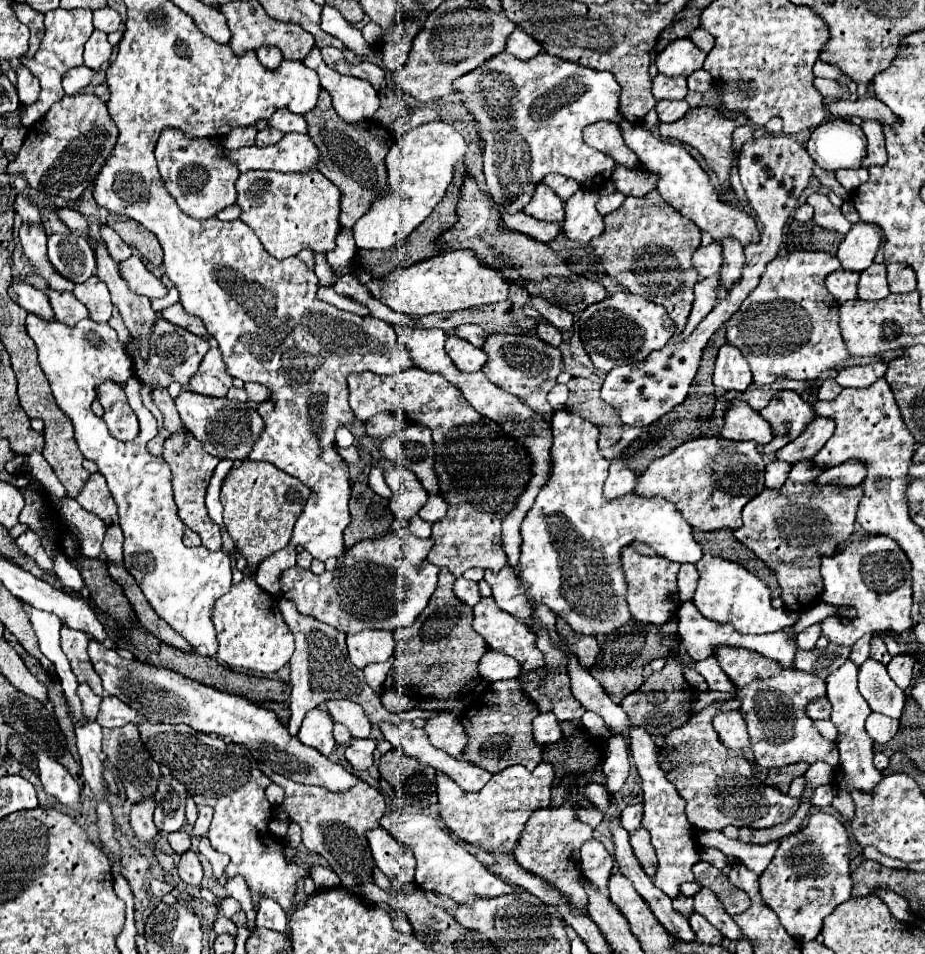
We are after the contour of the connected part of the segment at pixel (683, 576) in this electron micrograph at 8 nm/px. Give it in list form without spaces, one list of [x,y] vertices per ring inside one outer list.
[[[683,563],[678,573],[678,593],[680,601],[690,601],[692,593],[696,591],[696,581],[698,581],[698,571],[692,563]]]

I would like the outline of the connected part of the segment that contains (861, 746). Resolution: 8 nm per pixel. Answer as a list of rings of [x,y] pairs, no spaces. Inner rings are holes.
[[[846,661],[838,671],[830,673],[826,679],[828,685],[828,701],[832,703],[832,723],[838,727],[838,751],[840,751],[840,765],[838,769],[842,771],[842,777],[838,779],[838,787],[842,787],[846,793],[852,791],[862,791],[862,793],[872,793],[874,787],[882,781],[882,773],[874,767],[872,757],[872,739],[868,737],[864,729],[866,717],[872,713],[866,699],[858,691],[858,667],[852,661]]]

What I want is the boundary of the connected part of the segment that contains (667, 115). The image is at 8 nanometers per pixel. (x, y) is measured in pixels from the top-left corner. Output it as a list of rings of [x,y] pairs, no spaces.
[[[684,99],[679,101],[661,100],[656,103],[656,111],[658,111],[658,117],[662,123],[672,123],[672,121],[682,119],[688,109],[690,107]]]

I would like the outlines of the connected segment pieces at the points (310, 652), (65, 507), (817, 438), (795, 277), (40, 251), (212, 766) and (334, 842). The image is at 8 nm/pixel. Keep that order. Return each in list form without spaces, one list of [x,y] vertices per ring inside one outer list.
[[[284,597],[279,598],[278,608],[284,621],[290,625],[294,639],[296,639],[296,651],[290,659],[290,669],[292,669],[290,671],[290,677],[292,677],[292,681],[290,681],[290,685],[292,685],[290,711],[292,711],[292,717],[288,723],[288,731],[292,735],[298,733],[302,719],[310,709],[314,709],[320,703],[326,703],[330,699],[348,699],[348,701],[358,703],[374,727],[376,727],[376,721],[392,721],[394,725],[400,725],[404,721],[414,721],[418,717],[430,719],[434,715],[430,711],[420,711],[420,709],[412,709],[404,715],[396,715],[396,713],[390,713],[388,709],[384,709],[380,695],[374,695],[372,687],[366,683],[362,669],[352,665],[348,651],[346,651],[346,635],[342,631],[338,631],[326,623],[320,623],[314,617],[300,615],[296,605]]]
[[[64,499],[60,515],[66,521],[66,525],[76,531],[76,535],[80,539],[82,555],[88,557],[88,555],[100,555],[102,553],[106,523],[100,517],[96,517],[94,513],[88,513],[74,499]]]
[[[814,417],[814,421],[806,425],[806,429],[800,433],[800,437],[796,437],[784,449],[780,449],[780,453],[776,453],[776,457],[784,459],[784,461],[788,459],[790,463],[796,463],[806,457],[814,457],[822,449],[822,445],[832,437],[832,433],[834,433],[832,419]]]
[[[792,251],[788,255],[778,255],[766,265],[760,285],[746,297],[742,307],[736,311],[736,317],[732,317],[726,325],[726,339],[744,353],[756,385],[770,385],[778,377],[818,379],[832,371],[832,365],[848,357],[848,349],[838,327],[838,303],[824,285],[824,279],[838,267],[840,261],[836,255],[820,251]]]
[[[22,225],[20,227],[20,243],[22,249],[26,253],[26,257],[30,259],[30,263],[36,267],[36,271],[48,281],[48,285],[52,289],[60,289],[60,291],[72,291],[74,283],[70,283],[68,279],[60,277],[58,273],[52,271],[52,263],[46,257],[46,227],[40,225]]]
[[[106,695],[102,699],[96,721],[102,727],[110,729],[124,727],[126,723],[136,723],[140,739],[150,751],[152,759],[160,765],[166,765],[172,777],[176,777],[192,795],[200,795],[206,805],[214,807],[214,819],[208,831],[208,839],[216,851],[230,857],[230,865],[226,867],[228,877],[234,877],[238,873],[244,875],[256,905],[260,901],[260,895],[268,895],[278,901],[284,911],[292,909],[296,883],[306,875],[306,871],[296,863],[288,863],[284,859],[284,845],[268,831],[272,805],[268,803],[264,789],[270,785],[270,779],[258,769],[256,759],[252,759],[244,747],[232,745],[232,741],[224,741],[224,737],[196,733],[186,725],[148,723],[146,719],[134,715],[128,705],[112,695]]]
[[[270,775],[270,779],[284,787],[286,797],[282,807],[288,811],[290,819],[302,827],[302,843],[306,849],[322,855],[328,861],[332,871],[340,877],[340,885],[354,887],[360,883],[370,883],[374,861],[368,853],[364,833],[378,827],[378,821],[384,815],[386,803],[382,793],[364,781],[358,781],[348,791],[332,793],[324,787],[296,783],[284,775]]]

